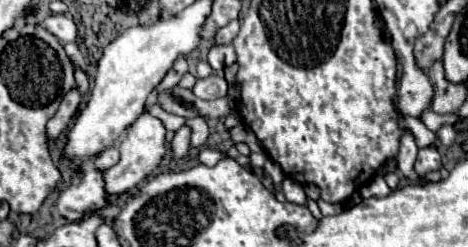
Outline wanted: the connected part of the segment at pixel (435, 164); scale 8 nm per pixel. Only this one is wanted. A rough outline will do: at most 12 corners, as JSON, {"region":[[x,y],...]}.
{"region":[[434,147],[418,151],[414,169],[420,177],[440,169]]}

